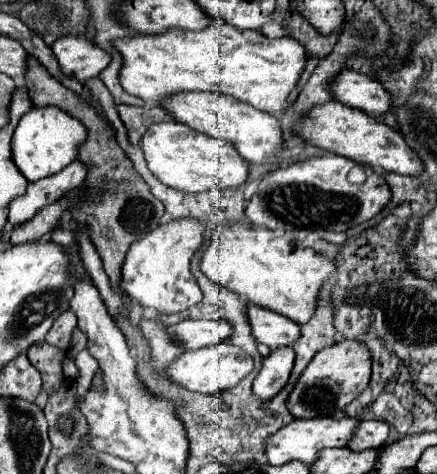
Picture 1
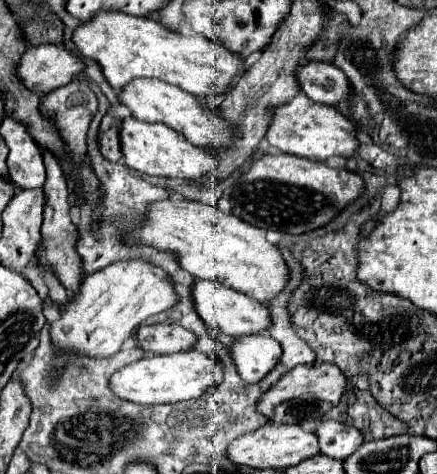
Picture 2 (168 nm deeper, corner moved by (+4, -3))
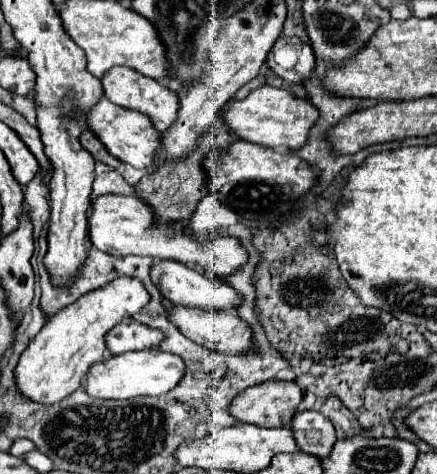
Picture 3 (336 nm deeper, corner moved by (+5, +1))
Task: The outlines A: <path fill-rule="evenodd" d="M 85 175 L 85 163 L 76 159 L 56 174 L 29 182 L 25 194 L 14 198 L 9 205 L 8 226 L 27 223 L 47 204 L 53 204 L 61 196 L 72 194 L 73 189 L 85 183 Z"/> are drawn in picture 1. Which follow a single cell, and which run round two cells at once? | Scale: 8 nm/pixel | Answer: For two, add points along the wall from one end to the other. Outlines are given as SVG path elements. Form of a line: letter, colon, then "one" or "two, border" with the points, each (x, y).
A: one

